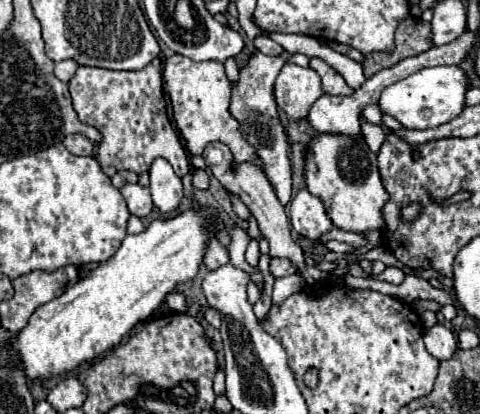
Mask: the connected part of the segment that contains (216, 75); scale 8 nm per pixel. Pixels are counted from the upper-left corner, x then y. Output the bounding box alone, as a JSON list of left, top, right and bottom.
[163,55,261,165]

